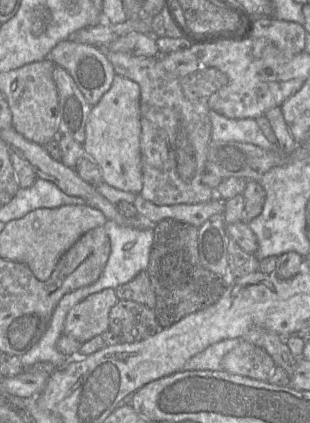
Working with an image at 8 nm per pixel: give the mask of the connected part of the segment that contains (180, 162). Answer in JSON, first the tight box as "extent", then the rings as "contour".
{"extent":[98,47,227,206],"contour":[[[107,47],[98,48],[112,64],[116,75],[134,81],[140,88],[142,190],[139,195],[157,206],[198,204],[213,199],[216,196],[215,189],[202,182],[212,129],[207,100],[209,96],[227,85],[227,76],[216,68],[203,68],[184,77],[178,77],[165,70],[160,55],[156,57],[133,56],[125,52],[111,51]]]}

